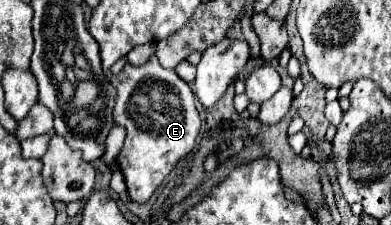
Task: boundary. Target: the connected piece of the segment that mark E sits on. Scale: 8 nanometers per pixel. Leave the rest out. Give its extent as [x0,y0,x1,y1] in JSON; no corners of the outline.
[110,56,200,204]

